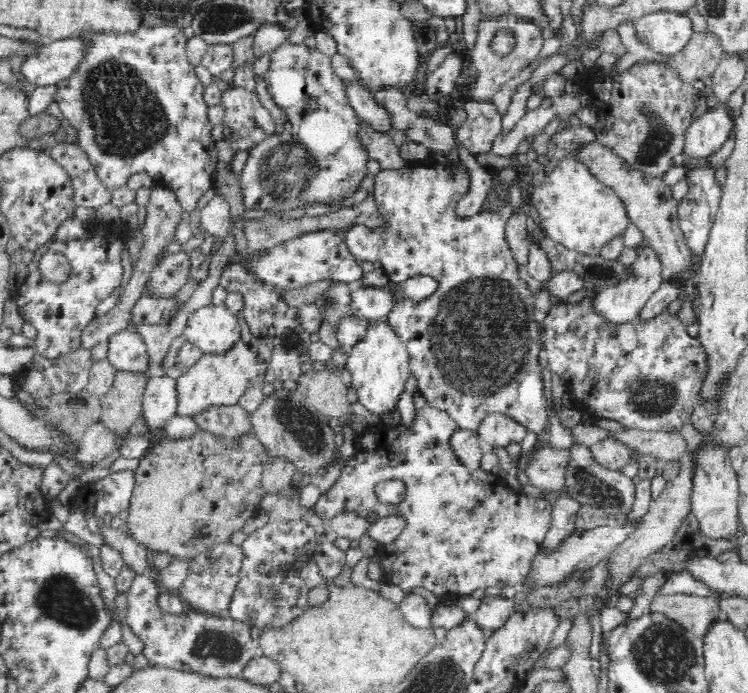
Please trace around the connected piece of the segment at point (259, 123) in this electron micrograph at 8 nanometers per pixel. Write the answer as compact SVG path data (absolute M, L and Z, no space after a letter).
M236 87L227 90L222 105L226 107L223 139L234 152L249 152L262 140L278 134L270 110L260 102L253 89Z

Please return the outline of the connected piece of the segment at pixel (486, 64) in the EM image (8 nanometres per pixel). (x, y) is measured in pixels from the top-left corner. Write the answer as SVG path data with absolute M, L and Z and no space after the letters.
M503 17L498 23L482 21L480 37L476 42L476 50L470 58L476 61L478 80L469 93L469 100L476 103L493 103L493 99L501 92L502 86L514 80L526 66L530 66L540 54L543 39L538 27L524 23L516 17Z

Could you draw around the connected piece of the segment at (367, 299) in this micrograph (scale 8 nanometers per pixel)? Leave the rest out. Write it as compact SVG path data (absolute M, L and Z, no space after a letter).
M359 284L351 291L351 314L368 319L387 316L394 302L390 289Z

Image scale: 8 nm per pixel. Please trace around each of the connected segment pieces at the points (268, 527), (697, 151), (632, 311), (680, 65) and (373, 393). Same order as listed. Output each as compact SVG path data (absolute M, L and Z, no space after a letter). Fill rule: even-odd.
M295 484L288 485L282 492L279 492L278 501L266 513L269 517L267 524L254 532L250 532L241 544L243 557L240 572L238 572L238 584L235 586L229 602L228 618L245 622L251 627L258 628L263 633L270 628L281 628L290 624L290 622L294 622L296 618L300 618L307 610L306 601L310 589L328 582L321 576L313 557L317 534L310 525L301 521L304 510L300 506L300 493L301 488L298 488ZM273 587L276 591L282 591L280 595L284 597L284 600L271 600L271 588Z
M724 105L698 117L686 131L682 149L683 162L708 160L712 154L721 150L730 129L731 122Z
M645 243L637 250L638 259L633 263L634 276L632 278L628 278L628 281L622 282L618 286L590 294L589 308L606 326L622 326L622 324L633 322L648 300L654 296L654 292L663 284L661 265L654 251Z
M693 32L672 64L686 84L696 84L713 74L723 58L719 40L711 33Z
M382 323L370 326L368 334L356 346L350 348L345 373L348 384L356 390L357 401L370 412L382 417L397 408L398 398L406 390L406 382L411 374L410 353L390 325Z

